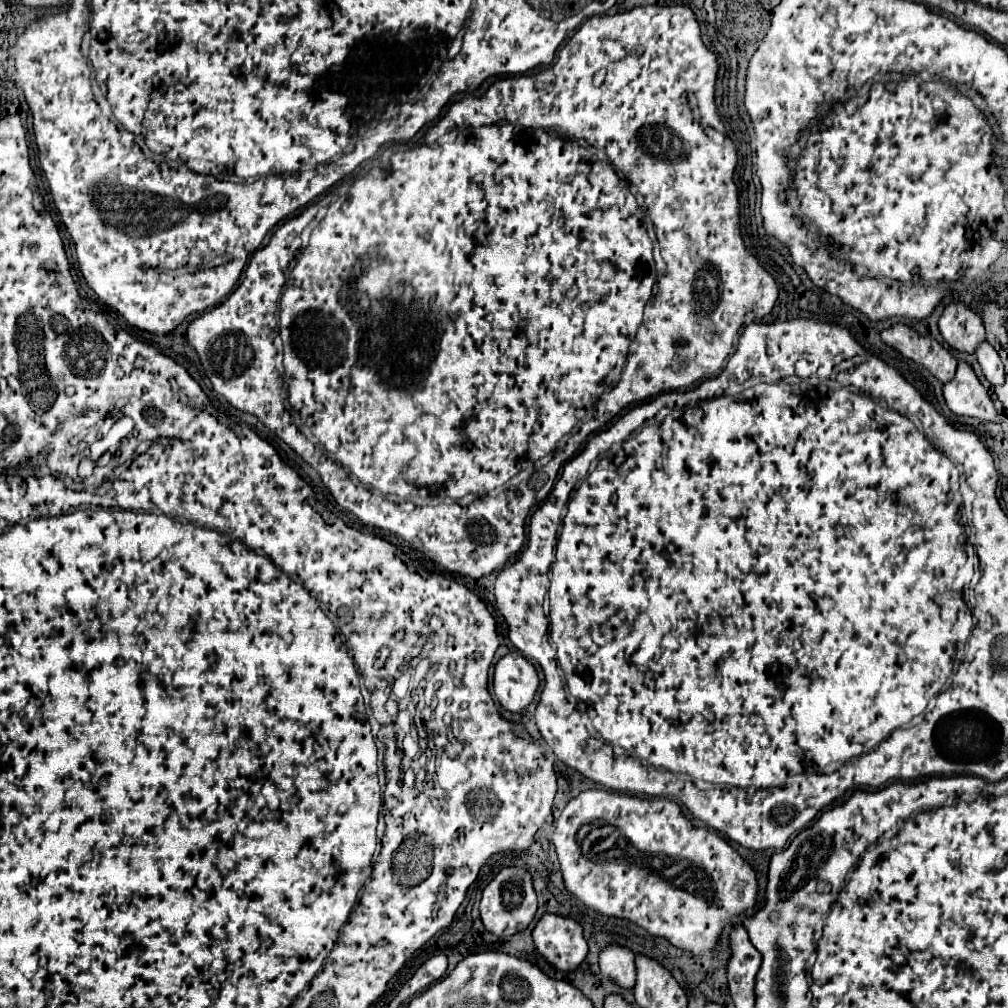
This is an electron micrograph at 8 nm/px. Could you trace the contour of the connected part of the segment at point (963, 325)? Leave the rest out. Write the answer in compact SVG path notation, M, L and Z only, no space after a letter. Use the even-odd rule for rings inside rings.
M958 300L950 302L944 308L944 312L938 320L938 326L940 326L942 338L960 352L972 354L978 348L978 342L982 342L986 338L982 318Z

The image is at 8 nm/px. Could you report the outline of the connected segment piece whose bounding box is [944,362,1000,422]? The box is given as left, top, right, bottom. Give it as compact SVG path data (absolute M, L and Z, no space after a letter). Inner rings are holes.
M960 362L956 376L944 384L944 398L948 408L956 408L958 416L970 416L980 420L1000 420L988 390L980 384L970 364Z

